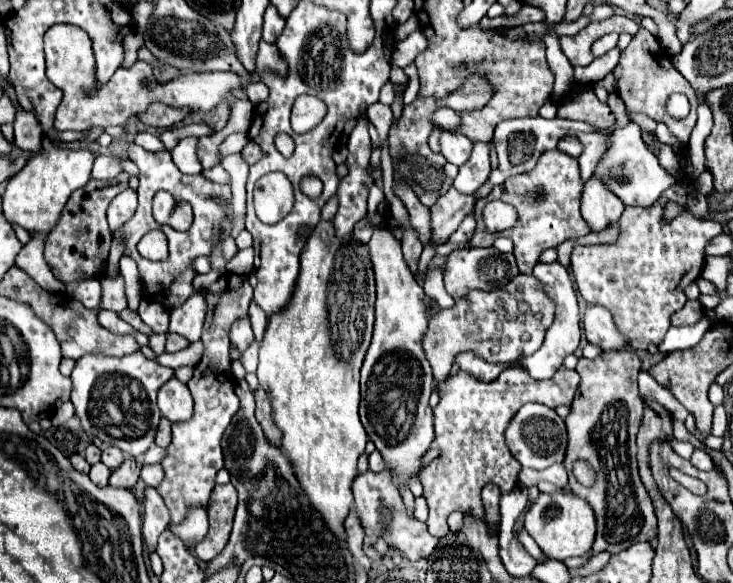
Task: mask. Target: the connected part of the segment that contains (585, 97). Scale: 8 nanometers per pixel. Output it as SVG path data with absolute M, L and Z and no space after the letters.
M578 85L570 92L557 108L558 118L568 120L584 120L598 128L610 128L616 122L616 116L608 108L608 104L602 104L592 88L587 85Z

